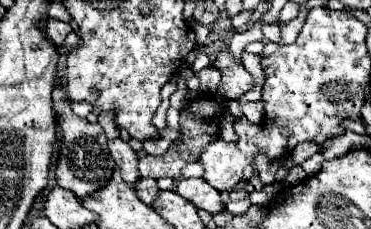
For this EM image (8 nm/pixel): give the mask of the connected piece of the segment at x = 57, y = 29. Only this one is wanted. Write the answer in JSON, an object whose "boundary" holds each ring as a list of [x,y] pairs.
{"boundary":[[[50,18],[50,22],[48,22],[48,36],[52,38],[54,44],[62,46],[62,44],[64,44],[64,38],[66,38],[70,32],[72,32],[72,26],[70,26],[70,24],[66,24],[66,22],[62,22],[62,20],[52,20],[52,18]]]}

